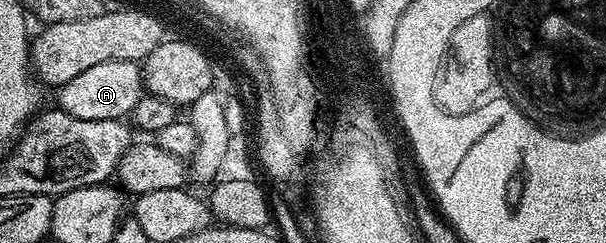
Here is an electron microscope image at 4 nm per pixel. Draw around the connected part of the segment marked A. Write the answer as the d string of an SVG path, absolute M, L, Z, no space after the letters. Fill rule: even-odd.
M111 60L98 62L90 70L82 70L78 78L59 85L60 100L58 107L74 118L87 120L124 120L131 117L138 98L145 95L144 73L135 60Z

